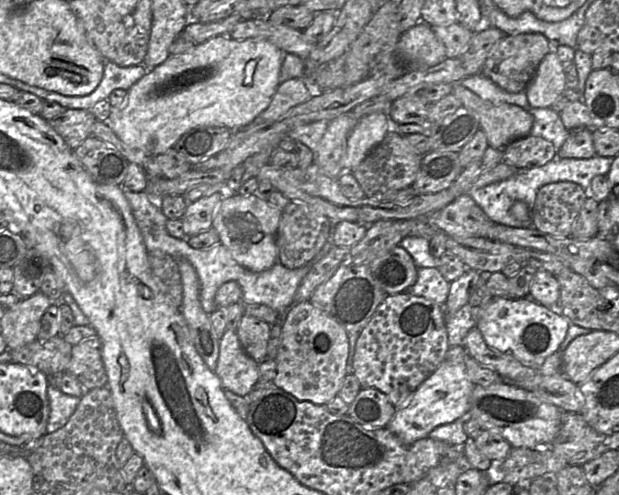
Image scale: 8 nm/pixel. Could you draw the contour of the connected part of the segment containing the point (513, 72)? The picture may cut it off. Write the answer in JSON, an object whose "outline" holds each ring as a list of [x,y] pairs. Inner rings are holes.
{"outline":[[[541,33],[505,36],[492,48],[478,74],[491,79],[507,92],[518,93],[526,90],[537,66],[549,51],[551,51],[551,44]]]}

